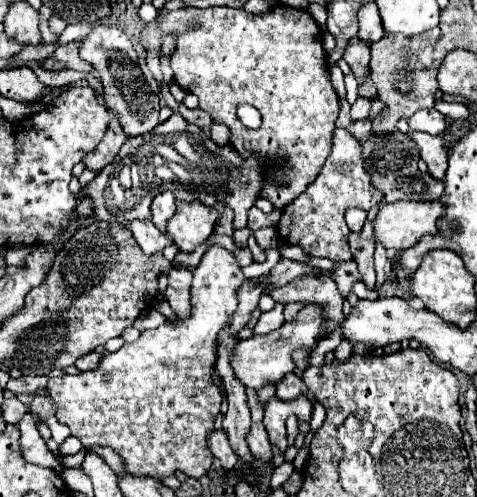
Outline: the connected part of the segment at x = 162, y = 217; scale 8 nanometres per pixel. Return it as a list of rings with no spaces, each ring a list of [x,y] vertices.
[[[164,191],[164,193],[156,195],[150,209],[152,209],[152,221],[154,221],[154,225],[166,235],[166,223],[176,213],[176,203],[174,203],[172,191]]]

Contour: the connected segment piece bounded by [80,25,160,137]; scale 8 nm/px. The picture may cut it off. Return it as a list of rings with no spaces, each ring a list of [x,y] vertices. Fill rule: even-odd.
[[[98,25],[82,43],[80,49],[82,59],[92,63],[94,73],[100,77],[106,93],[106,109],[112,111],[122,119],[122,129],[128,131],[130,137],[136,137],[140,133],[148,133],[158,125],[158,111],[160,111],[160,99],[152,89],[148,87],[144,73],[138,67],[138,55],[132,47],[130,39],[124,31]]]

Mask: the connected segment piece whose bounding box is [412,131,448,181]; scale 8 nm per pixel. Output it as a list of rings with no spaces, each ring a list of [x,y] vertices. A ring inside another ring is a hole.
[[[412,133],[412,139],[418,143],[420,147],[420,157],[426,161],[428,171],[434,179],[442,181],[444,173],[446,173],[446,161],[448,161],[448,147],[442,139],[442,135],[432,137],[426,133]]]

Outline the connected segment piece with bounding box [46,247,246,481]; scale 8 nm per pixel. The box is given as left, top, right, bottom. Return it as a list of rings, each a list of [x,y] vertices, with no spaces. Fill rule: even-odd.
[[[212,247],[200,261],[200,265],[196,267],[194,271],[194,281],[192,281],[192,315],[188,319],[182,319],[178,321],[180,327],[168,327],[166,323],[160,325],[158,329],[150,329],[150,331],[142,331],[140,339],[130,343],[130,345],[122,345],[118,351],[114,353],[108,353],[104,351],[102,353],[102,359],[98,363],[96,369],[92,371],[84,371],[84,373],[78,373],[78,375],[62,375],[62,377],[56,377],[56,379],[50,379],[48,381],[48,393],[50,393],[50,399],[54,399],[54,405],[56,405],[56,419],[64,425],[70,427],[70,435],[72,437],[78,437],[82,441],[84,447],[90,447],[90,445],[100,445],[100,447],[110,447],[114,449],[126,463],[128,471],[138,475],[138,477],[152,477],[152,479],[158,479],[162,481],[164,477],[170,477],[170,475],[176,475],[178,471],[184,473],[186,477],[192,477],[192,479],[200,479],[202,475],[208,473],[212,461],[214,461],[214,455],[210,453],[208,449],[208,435],[210,431],[214,429],[214,421],[220,413],[220,405],[222,405],[222,395],[220,395],[220,389],[218,385],[212,381],[212,367],[214,367],[214,361],[216,361],[216,355],[214,355],[214,339],[218,337],[218,333],[222,331],[222,327],[226,325],[226,321],[232,317],[232,313],[236,311],[238,307],[238,299],[236,299],[236,291],[238,287],[244,283],[244,275],[242,275],[242,269],[240,265],[236,263],[234,255],[222,247]]]

